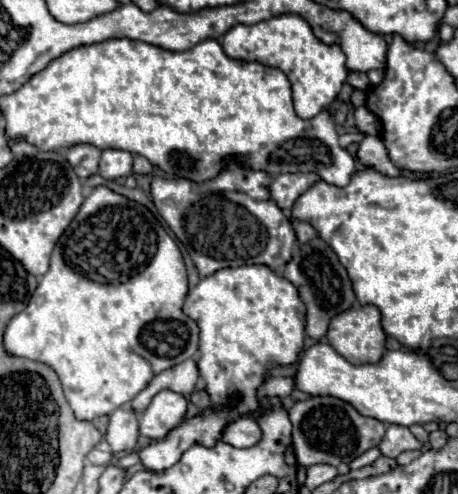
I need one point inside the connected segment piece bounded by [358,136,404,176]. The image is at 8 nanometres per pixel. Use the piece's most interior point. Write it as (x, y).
(371, 153)

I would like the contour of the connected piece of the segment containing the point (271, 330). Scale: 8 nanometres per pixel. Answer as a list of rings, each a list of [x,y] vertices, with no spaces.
[[[264,264],[224,268],[202,278],[188,292],[184,314],[200,328],[198,370],[206,380],[206,392],[210,394],[212,406],[204,410],[202,416],[184,418],[182,424],[168,432],[164,440],[158,440],[138,452],[142,466],[154,472],[162,472],[176,464],[184,450],[188,450],[194,442],[204,446],[216,444],[230,420],[244,414],[256,416],[260,412],[256,396],[258,386],[266,380],[274,366],[288,366],[296,362],[306,338],[306,308],[296,286]]]

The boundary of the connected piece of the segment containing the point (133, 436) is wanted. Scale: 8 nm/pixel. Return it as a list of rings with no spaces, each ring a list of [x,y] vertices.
[[[122,406],[110,414],[106,442],[112,452],[134,452],[138,440],[138,416],[130,406]]]

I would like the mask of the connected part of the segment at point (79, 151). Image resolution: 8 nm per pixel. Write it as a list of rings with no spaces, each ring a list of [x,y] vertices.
[[[78,144],[78,146],[68,148],[66,156],[68,156],[68,162],[72,164],[74,172],[80,178],[90,178],[90,176],[94,176],[98,172],[98,162],[100,162],[102,152],[96,146]]]

